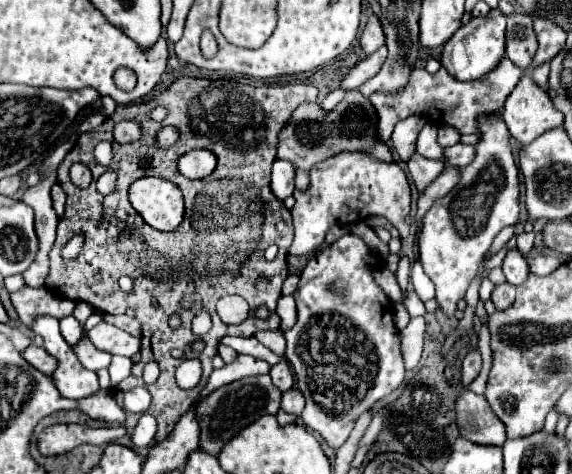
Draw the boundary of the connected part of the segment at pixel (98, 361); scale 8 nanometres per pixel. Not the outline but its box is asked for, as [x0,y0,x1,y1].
[72,334,110,370]

